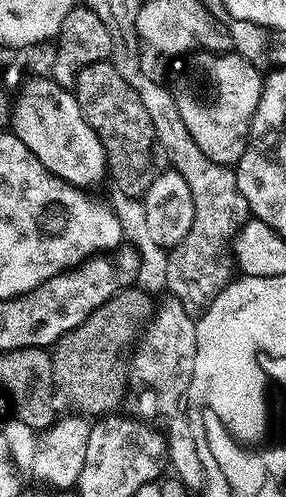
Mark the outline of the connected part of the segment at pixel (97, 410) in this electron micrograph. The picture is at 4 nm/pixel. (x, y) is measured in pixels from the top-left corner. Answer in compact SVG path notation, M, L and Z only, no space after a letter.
M132 285L123 291L118 291L105 305L101 305L77 329L65 333L53 344L51 360L53 361L53 377L56 388L67 394L67 399L72 403L74 410L84 417L106 417L118 412L119 402L123 394L129 388L129 364L133 359L133 352L136 350L145 328L151 323L157 311L157 303L150 299L143 291L138 291L138 286Z

